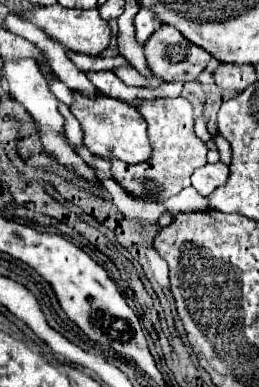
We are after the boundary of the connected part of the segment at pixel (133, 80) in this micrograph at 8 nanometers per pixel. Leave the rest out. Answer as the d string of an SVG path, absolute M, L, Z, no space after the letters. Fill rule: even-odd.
M128 64L120 66L120 68L114 68L112 70L124 84L128 86L138 86L138 88L158 88L162 84L162 80L158 76L154 78L144 78L142 74L138 74L134 68L130 68Z

